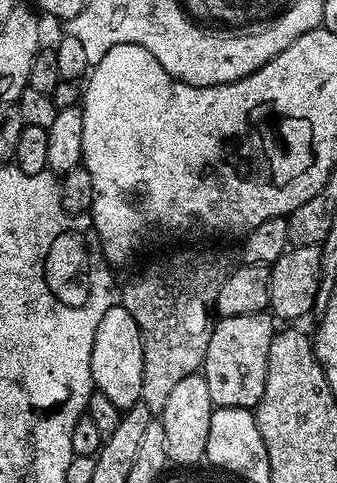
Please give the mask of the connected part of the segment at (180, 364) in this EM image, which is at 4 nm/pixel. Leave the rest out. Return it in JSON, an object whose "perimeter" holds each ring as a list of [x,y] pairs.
{"perimeter":[[[178,251],[167,259],[158,259],[143,269],[142,275],[130,279],[126,288],[121,288],[120,305],[132,313],[132,321],[140,329],[142,338],[142,356],[144,357],[144,369],[142,370],[142,384],[140,393],[141,403],[148,405],[151,413],[160,413],[164,409],[168,396],[172,394],[172,388],[184,377],[199,374],[202,363],[208,353],[208,341],[212,318],[210,311],[215,310],[214,302],[220,293],[220,285],[224,285],[227,275],[232,270],[229,263],[222,255],[214,251]]]}

